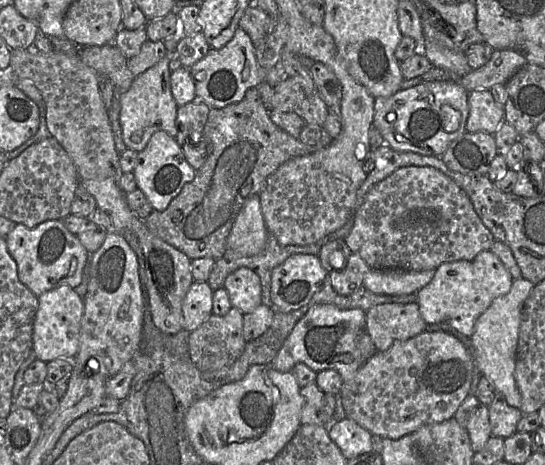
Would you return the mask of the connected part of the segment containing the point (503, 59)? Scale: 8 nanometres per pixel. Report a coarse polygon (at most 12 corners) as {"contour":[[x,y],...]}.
{"contour":[[494,50],[485,65],[458,82],[468,92],[507,83],[527,60]]}

